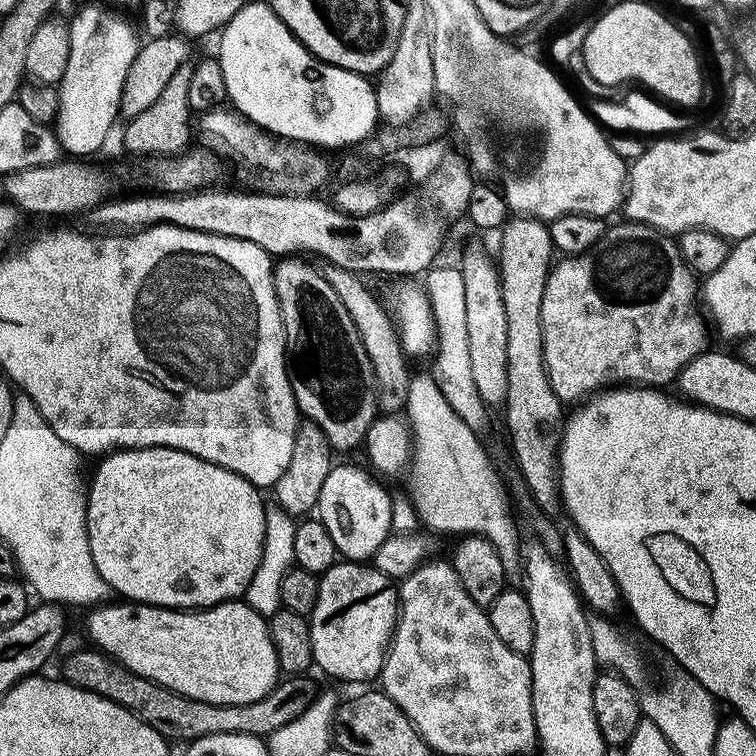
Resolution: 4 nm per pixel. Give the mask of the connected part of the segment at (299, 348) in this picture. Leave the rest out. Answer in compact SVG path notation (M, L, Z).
M280 258L275 261L272 277L278 298L278 306L284 323L284 343L290 353L288 361L288 377L294 390L296 407L304 412L309 421L317 424L325 432L329 446L337 453L348 452L365 443L370 426L378 419L376 402L376 379L370 366L370 358L366 354L366 346L362 346L362 338L358 334L356 324L346 314L346 306L342 306L342 298L334 294L330 282L326 282L323 271L315 268L304 258Z

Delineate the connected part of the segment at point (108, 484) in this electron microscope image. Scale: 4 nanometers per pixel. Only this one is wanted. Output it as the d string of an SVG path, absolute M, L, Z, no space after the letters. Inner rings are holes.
M122 448L109 452L99 461L100 464L92 472L92 481L86 484L88 494L88 541L90 554L94 558L94 566L98 566L98 574L107 582L113 593L121 592L123 599L138 604L153 604L159 608L175 608L177 610L195 610L213 608L216 604L224 604L227 600L239 600L245 595L254 572L258 569L263 554L263 538L266 530L264 521L266 504L261 489L226 470L217 464L206 462L194 454L186 454L173 448Z

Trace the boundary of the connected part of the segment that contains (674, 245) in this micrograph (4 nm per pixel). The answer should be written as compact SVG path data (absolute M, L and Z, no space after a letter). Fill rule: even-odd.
M623 222L624 224L616 224L613 226L605 227L604 236L601 240L596 243L589 252L582 252L578 256L564 256L560 261L553 263L549 274L548 281L546 282L546 290L544 291L544 297L542 298L542 350L544 351L544 365L546 366L546 374L550 378L550 386L554 390L556 397L560 399L561 404L565 406L576 406L581 402L588 399L589 396L597 393L603 392L607 389L614 388L617 386L668 386L664 384L671 385L675 381L676 377L679 376L680 372L684 367L686 367L695 356L701 356L703 352L709 347L708 344L708 328L709 325L706 323L705 317L703 315L696 316L696 304L698 308L698 280L694 275L691 268L689 268L688 263L682 258L680 253L680 245L671 235L661 234L656 231L655 228L651 228L648 224L633 224L631 222Z

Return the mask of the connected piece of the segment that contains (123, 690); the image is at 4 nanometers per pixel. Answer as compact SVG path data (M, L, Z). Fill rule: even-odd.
M88 646L64 658L62 666L64 666L63 679L69 684L78 686L82 690L90 690L102 698L110 698L110 702L118 702L118 706L130 710L151 728L158 729L169 742L175 740L191 742L210 734L246 734L267 738L270 734L274 734L274 730L286 726L286 722L294 722L298 714L308 709L314 696L311 682L304 680L308 678L288 678L277 683L271 694L266 698L260 698L258 702L250 702L242 706L207 704L198 702L194 698L186 698L174 690L163 688L146 678L136 676L111 656L106 656L103 652Z

